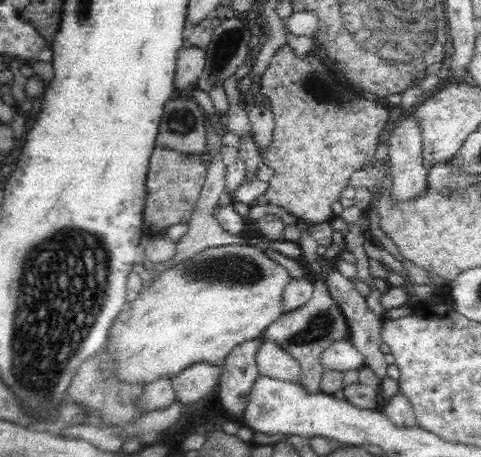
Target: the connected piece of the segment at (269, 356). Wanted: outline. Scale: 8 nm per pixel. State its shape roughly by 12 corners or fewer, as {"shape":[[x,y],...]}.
{"shape":[[274,342],[256,359],[261,375],[301,385],[301,365]]}

